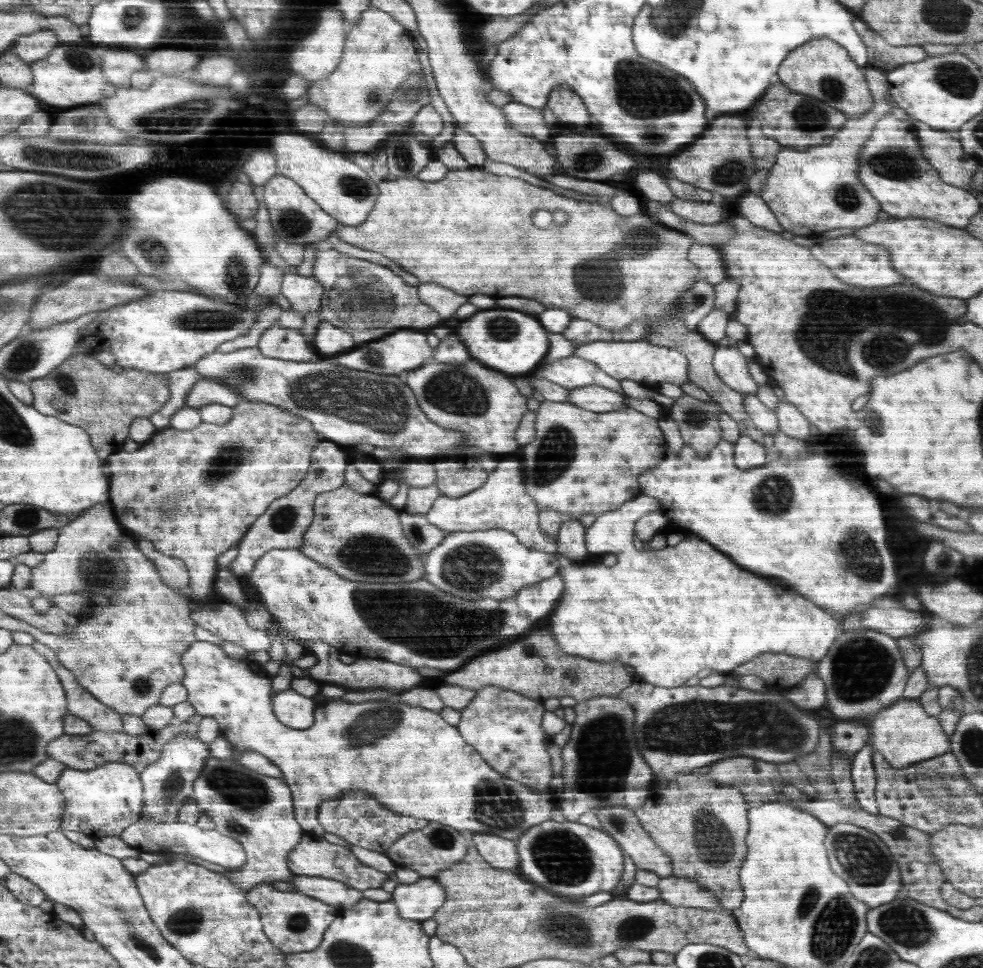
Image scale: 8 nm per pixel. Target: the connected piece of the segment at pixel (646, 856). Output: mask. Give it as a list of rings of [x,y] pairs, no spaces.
[[[607,804],[607,808],[599,809],[595,814],[606,832],[632,858],[632,862],[634,862],[637,869],[654,872],[660,879],[670,877],[674,874],[674,865],[672,864],[672,860],[670,860],[670,856],[666,852],[662,852],[662,848],[652,840],[651,834],[646,832],[643,826],[640,825],[639,818],[635,816],[634,811],[621,807],[608,807]]]

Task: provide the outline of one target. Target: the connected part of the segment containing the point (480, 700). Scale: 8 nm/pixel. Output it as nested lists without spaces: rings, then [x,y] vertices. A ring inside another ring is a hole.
[[[486,686],[476,689],[476,696],[460,711],[461,719],[455,727],[492,769],[531,789],[544,791],[551,784],[553,772],[550,754],[544,744],[545,711],[541,701],[498,686]]]

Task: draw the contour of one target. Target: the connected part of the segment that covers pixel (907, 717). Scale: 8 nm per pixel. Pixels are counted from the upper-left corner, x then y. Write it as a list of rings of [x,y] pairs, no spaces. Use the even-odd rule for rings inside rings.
[[[896,700],[878,712],[870,726],[872,734],[868,742],[894,769],[903,770],[950,751],[951,741],[944,735],[938,718],[928,716],[918,700]]]

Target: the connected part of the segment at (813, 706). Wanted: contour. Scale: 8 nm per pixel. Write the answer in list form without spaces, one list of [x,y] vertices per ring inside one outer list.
[[[808,673],[802,683],[779,692],[802,710],[818,711],[826,706],[826,690],[826,684],[817,673]]]

